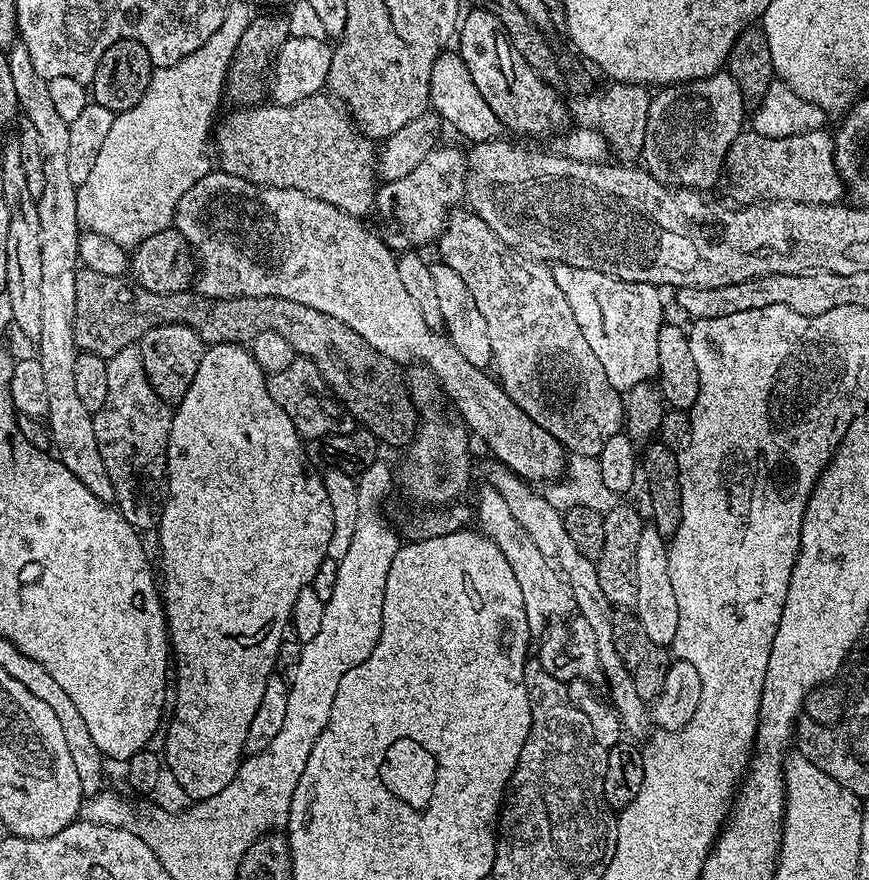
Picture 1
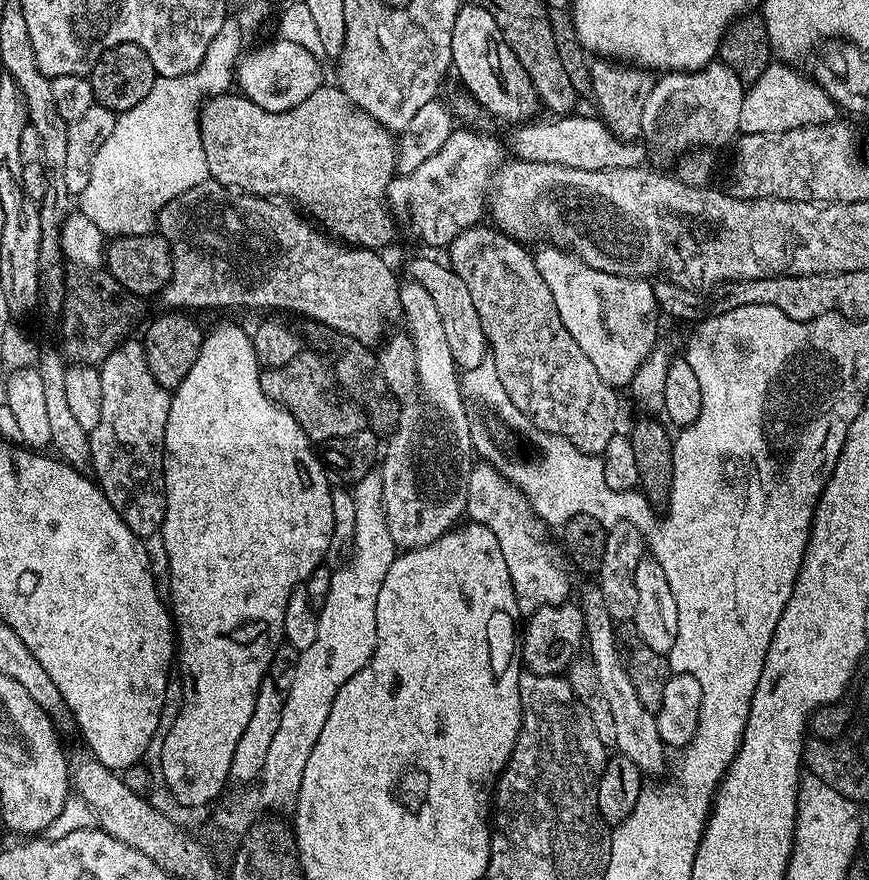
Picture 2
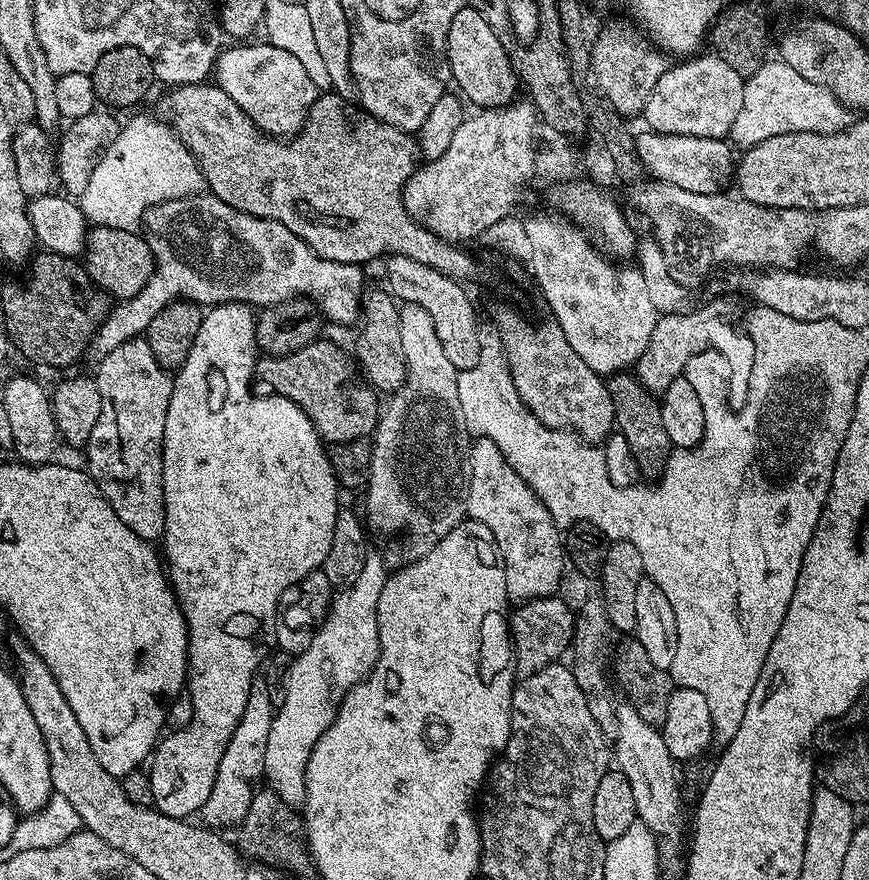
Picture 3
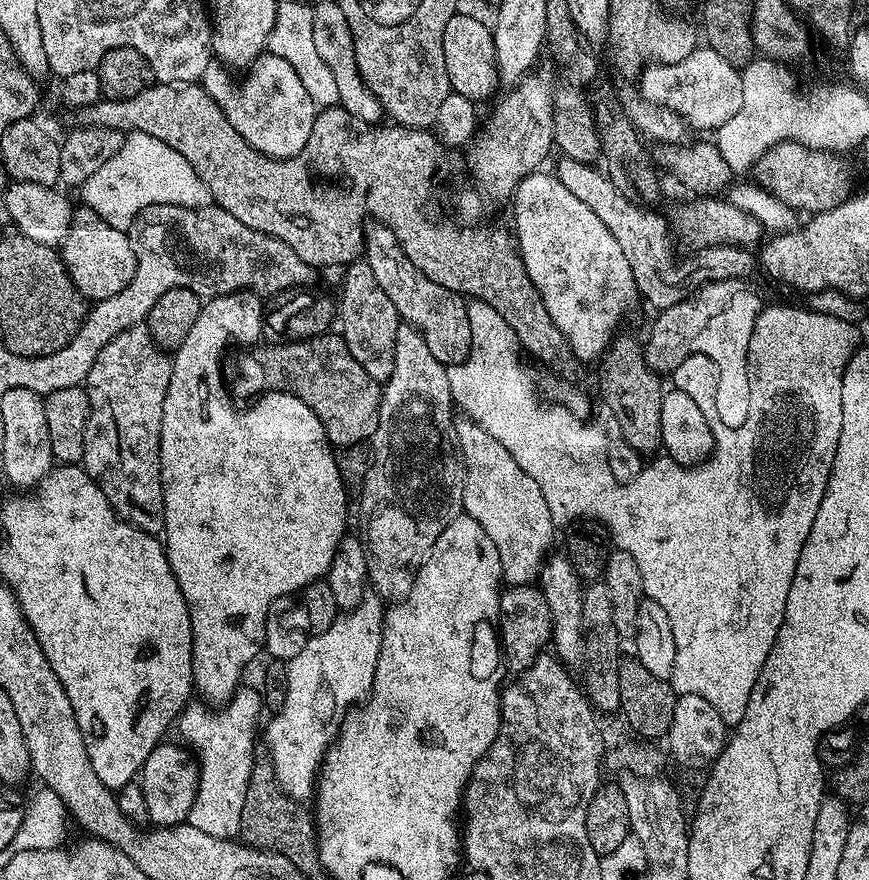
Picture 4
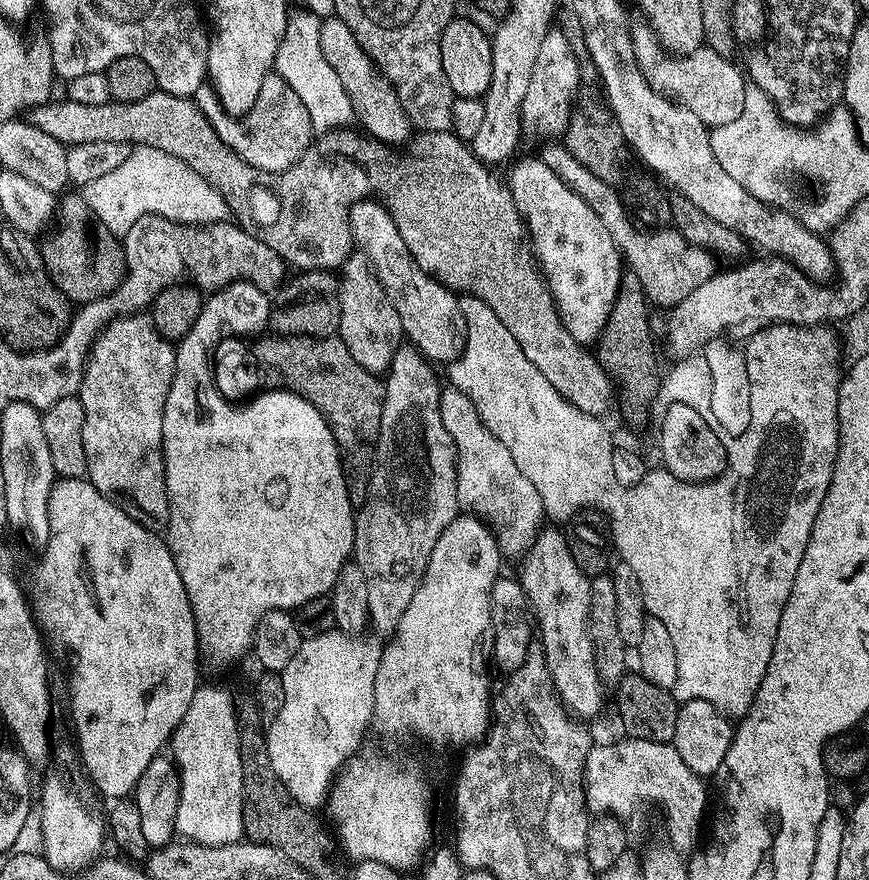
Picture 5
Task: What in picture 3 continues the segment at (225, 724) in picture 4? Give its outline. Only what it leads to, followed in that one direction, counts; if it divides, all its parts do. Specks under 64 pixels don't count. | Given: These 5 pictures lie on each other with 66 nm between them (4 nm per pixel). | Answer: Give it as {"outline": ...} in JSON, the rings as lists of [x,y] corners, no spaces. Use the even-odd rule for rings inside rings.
{"outline":[[[257,679],[250,690],[250,698],[246,702],[246,710],[218,762],[218,772],[214,778],[213,789],[200,808],[199,819],[213,830],[231,829],[239,826],[242,818],[246,818],[246,810],[252,801],[252,793],[256,779],[261,779],[266,758],[266,742],[270,742],[270,726],[274,715],[274,701],[264,679]]]}

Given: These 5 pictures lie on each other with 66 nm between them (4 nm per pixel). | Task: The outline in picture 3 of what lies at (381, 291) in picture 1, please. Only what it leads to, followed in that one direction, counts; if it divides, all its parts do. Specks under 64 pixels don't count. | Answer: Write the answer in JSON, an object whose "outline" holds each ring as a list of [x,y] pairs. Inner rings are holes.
{"outline":[[[197,194],[167,200],[161,204],[150,206],[144,211],[142,232],[152,251],[154,267],[148,285],[134,298],[117,303],[112,313],[103,317],[104,325],[96,332],[92,341],[87,341],[86,352],[99,362],[110,354],[110,350],[118,350],[122,342],[143,337],[148,324],[173,300],[191,300],[201,306],[218,304],[246,304],[249,306],[267,306],[303,298],[311,300],[325,317],[328,316],[336,324],[357,323],[361,315],[361,297],[365,291],[365,269],[359,264],[343,264],[322,258],[298,234],[286,230],[286,226],[277,220],[267,220],[254,214],[246,214],[211,194]]]}

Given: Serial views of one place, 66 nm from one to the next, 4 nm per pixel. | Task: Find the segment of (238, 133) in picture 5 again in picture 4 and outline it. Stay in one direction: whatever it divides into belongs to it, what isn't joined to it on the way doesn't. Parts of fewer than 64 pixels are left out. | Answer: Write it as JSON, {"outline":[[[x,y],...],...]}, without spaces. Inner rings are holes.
{"outline":[[[261,54],[243,73],[245,76],[240,89],[232,85],[227,74],[229,75],[225,65],[219,62],[208,64],[202,77],[202,86],[208,91],[210,98],[218,102],[234,130],[238,130],[245,142],[264,156],[288,160],[299,154],[314,130],[318,109],[306,86],[302,86],[294,66],[290,66],[290,62],[286,62],[286,58],[281,56]]]}

